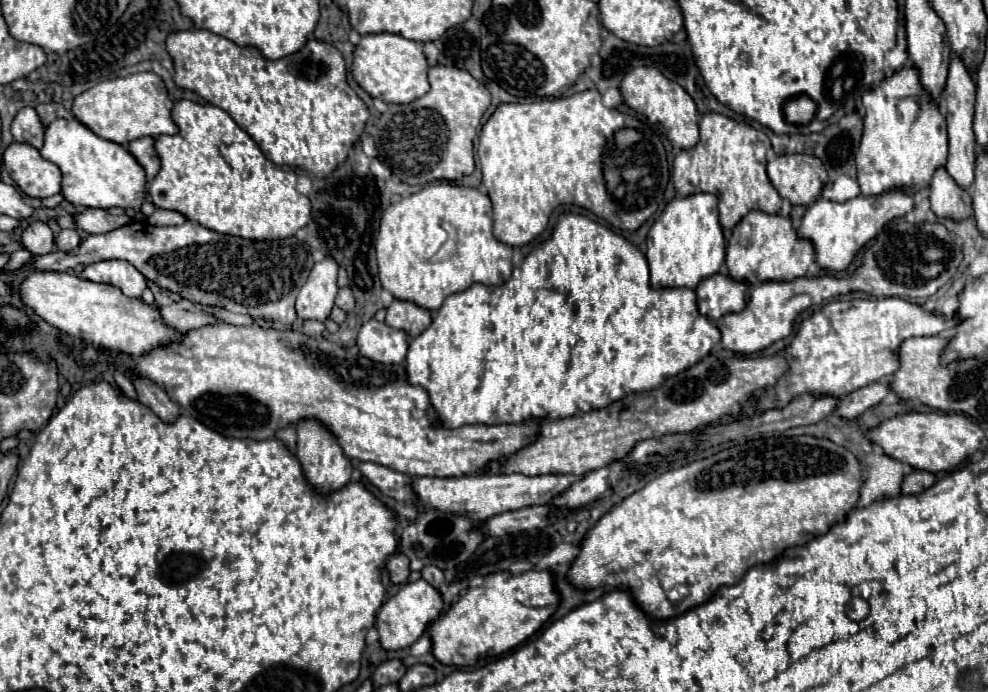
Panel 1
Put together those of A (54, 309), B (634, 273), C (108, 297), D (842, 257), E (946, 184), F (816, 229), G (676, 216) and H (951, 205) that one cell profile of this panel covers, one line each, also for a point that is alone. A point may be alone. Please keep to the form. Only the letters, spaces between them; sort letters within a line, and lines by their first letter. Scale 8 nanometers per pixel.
A C
B
D F
E H
G

